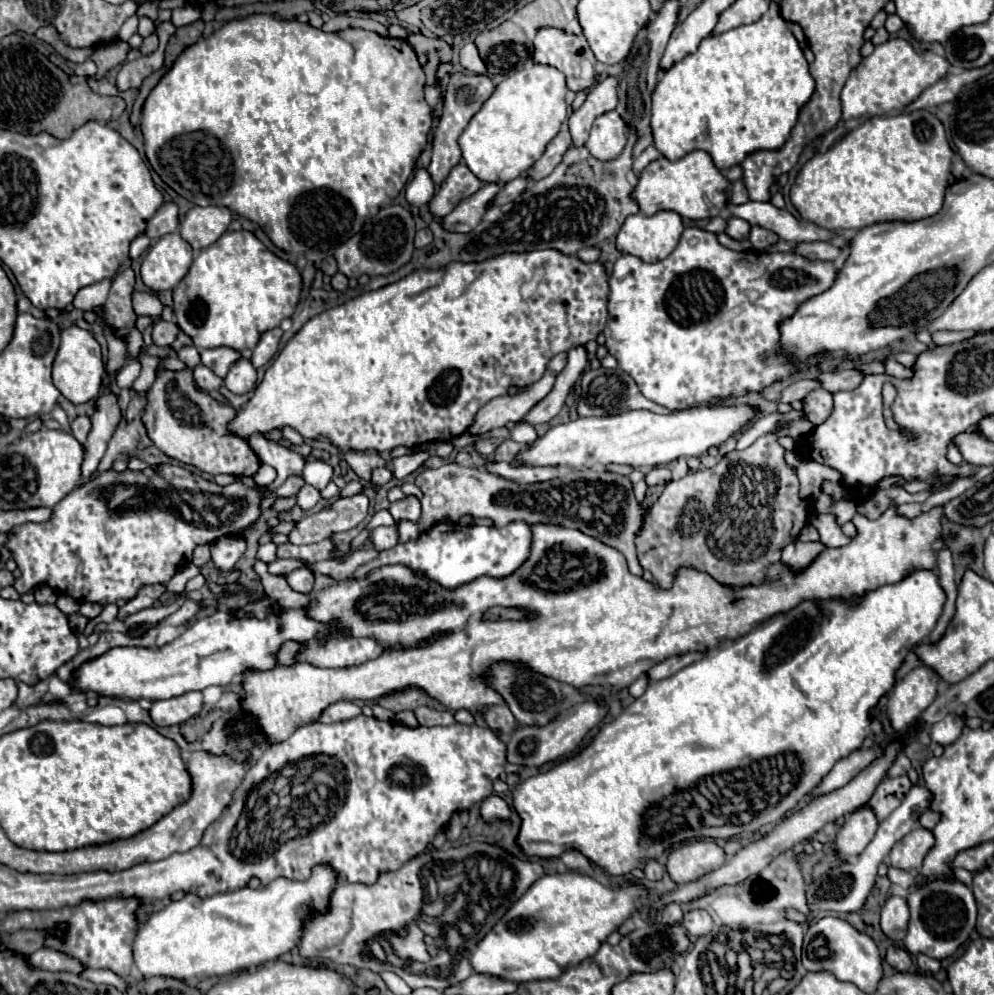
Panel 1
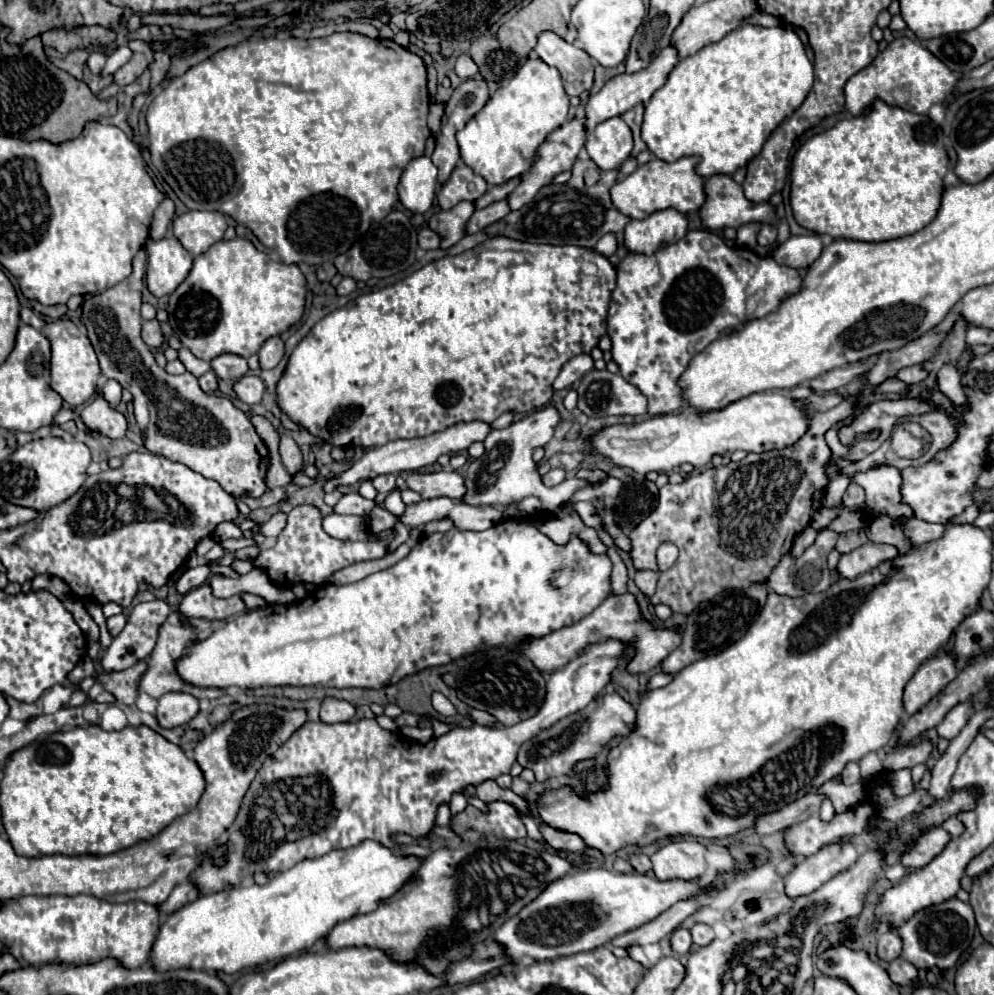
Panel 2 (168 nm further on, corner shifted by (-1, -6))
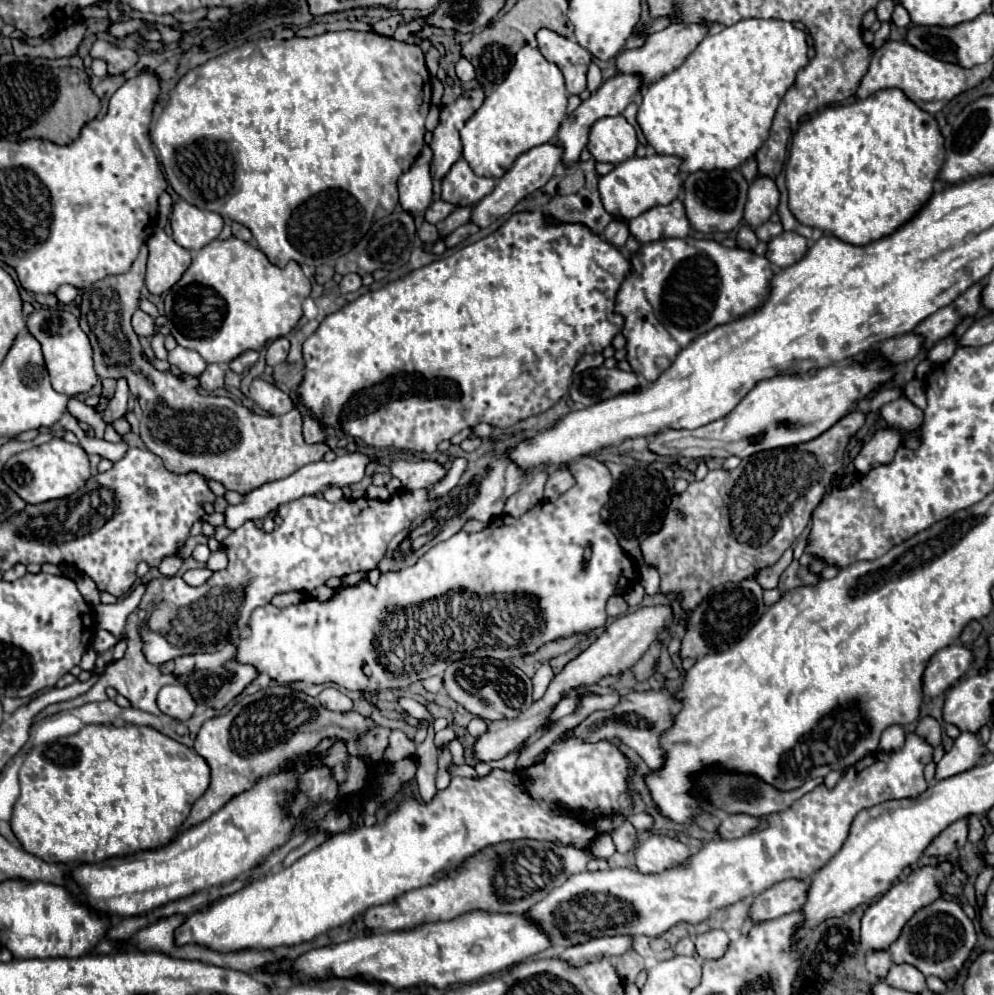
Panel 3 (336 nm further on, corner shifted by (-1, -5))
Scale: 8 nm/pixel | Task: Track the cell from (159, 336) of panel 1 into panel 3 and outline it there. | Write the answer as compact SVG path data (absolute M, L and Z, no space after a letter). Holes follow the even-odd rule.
M137 309L133 315L133 329L141 337L151 337L155 333L155 321L153 321L153 317L149 317L147 313Z

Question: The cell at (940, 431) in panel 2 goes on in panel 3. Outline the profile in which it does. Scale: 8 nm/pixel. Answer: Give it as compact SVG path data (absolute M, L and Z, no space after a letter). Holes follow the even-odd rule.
M905 397L883 405L881 415L885 417L887 427L901 427L903 439L909 439L907 435L917 435L917 427L921 427L923 419L923 411Z

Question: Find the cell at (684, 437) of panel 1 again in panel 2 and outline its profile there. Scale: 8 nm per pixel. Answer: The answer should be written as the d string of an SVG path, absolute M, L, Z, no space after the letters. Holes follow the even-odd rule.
M765 390L765 392L757 392L757 394L749 394L733 404L729 404L723 410L717 412L705 412L705 414L697 414L697 412L685 412L685 414L665 414L665 416L653 416L649 420L625 426L625 424L617 424L611 426L607 430L597 432L591 438L591 448L599 454L605 454L613 464L617 466L629 466L639 474L647 474L647 472L669 472L685 462L693 464L693 466L705 466L711 456L715 454L733 454L735 450L745 450L745 452L769 452L769 450L781 450L787 448L789 444L795 444L809 428L809 412L803 410L803 406L789 398L787 394L783 394L781 390Z

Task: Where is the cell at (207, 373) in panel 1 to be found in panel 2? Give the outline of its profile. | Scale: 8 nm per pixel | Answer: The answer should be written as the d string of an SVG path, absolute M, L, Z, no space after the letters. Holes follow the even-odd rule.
M209 370L207 374L203 374L201 378L199 378L199 386L205 390L205 392L217 392L217 376L215 376L215 372L213 370Z

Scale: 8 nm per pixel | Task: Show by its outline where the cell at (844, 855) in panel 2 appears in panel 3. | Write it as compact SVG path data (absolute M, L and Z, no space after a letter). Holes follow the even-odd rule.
M785 879L785 883L777 883L757 895L749 905L749 915L753 921L769 921L781 915L787 915L805 905L805 895L809 891L809 879Z

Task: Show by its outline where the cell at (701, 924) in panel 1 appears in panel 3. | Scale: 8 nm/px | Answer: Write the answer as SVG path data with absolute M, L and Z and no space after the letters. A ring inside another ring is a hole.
M711 929L711 931L705 931L695 937L697 955L701 959L719 959L725 953L727 945L729 945L727 933L721 929Z

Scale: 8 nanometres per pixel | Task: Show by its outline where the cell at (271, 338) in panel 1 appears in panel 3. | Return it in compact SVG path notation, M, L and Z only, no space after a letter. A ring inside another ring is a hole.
M279 337L279 339L271 341L271 343L267 345L267 353L265 353L267 365L275 367L275 365L283 363L285 357L287 357L287 351L289 351L289 341L287 341L285 337Z

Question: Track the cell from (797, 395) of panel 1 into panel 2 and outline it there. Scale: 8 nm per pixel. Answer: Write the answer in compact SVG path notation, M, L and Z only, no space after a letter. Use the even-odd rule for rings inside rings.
M861 360L861 362L855 362L855 364L847 364L847 366L829 370L829 372L825 372L825 374L813 378L813 380L809 382L809 386L811 386L817 394L825 394L825 392L837 390L837 388L849 384L853 378L869 372L871 366L873 366L873 364L871 364L869 360Z

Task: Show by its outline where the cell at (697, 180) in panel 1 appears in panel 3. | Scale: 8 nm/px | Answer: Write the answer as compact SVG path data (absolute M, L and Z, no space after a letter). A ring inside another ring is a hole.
M649 155L649 157L631 157L619 163L611 173L603 175L599 181L601 201L615 219L621 217L625 221L649 211L655 205L669 205L673 203L683 191L683 179L679 173L683 159L681 157L667 157L667 155Z

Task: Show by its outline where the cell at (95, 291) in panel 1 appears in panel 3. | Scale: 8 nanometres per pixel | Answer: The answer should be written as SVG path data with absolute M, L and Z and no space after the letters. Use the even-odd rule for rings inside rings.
M61 285L59 289L57 289L57 299L59 299L59 303L71 303L75 297L77 297L77 289L75 287L71 287L71 285Z

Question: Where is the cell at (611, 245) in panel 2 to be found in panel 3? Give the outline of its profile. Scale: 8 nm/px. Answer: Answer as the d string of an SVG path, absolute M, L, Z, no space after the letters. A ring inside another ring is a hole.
M613 219L603 231L603 239L613 247L623 247L627 237L629 237L629 227L623 219Z

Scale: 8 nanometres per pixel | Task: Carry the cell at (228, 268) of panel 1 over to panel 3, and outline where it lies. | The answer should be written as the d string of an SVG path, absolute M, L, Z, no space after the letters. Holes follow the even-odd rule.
M229 237L225 241L215 239L193 255L191 267L165 295L165 317L171 335L181 347L197 351L207 363L227 365L231 359L245 351L259 351L267 341L287 335L303 317L303 301L311 293L311 283L303 275L301 267L291 261L285 269L273 265L267 255L251 247L249 243Z

